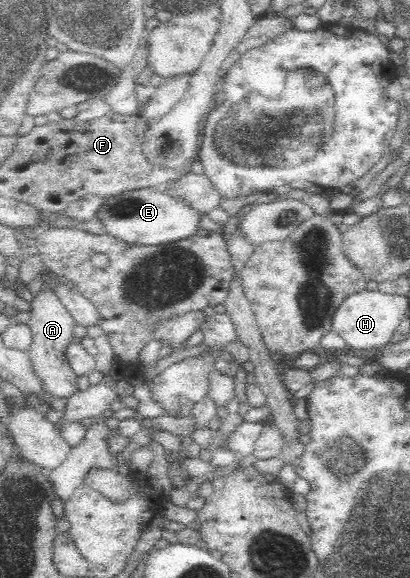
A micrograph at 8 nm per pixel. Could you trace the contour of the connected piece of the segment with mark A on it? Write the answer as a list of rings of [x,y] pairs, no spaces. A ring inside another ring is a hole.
[[[44,268],[42,272],[43,285],[41,290],[35,294],[31,308],[31,319],[26,323],[32,330],[32,343],[27,350],[30,361],[34,366],[35,372],[39,378],[46,382],[46,388],[50,388],[50,393],[54,397],[70,397],[78,391],[76,387],[77,375],[71,368],[71,363],[67,360],[67,349],[71,343],[77,341],[77,337],[73,333],[75,330],[75,320],[65,303],[61,301],[59,291],[77,291],[76,284],[67,278],[64,274],[53,272],[48,268]]]

